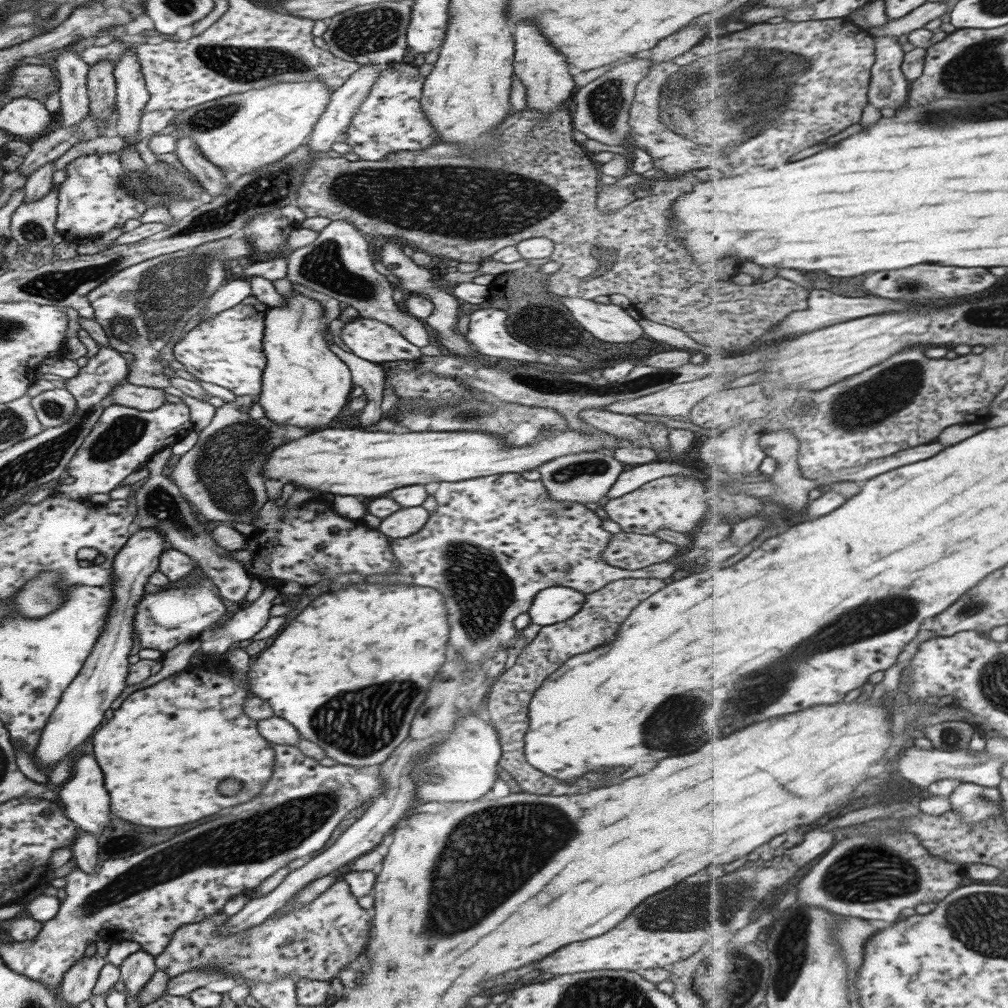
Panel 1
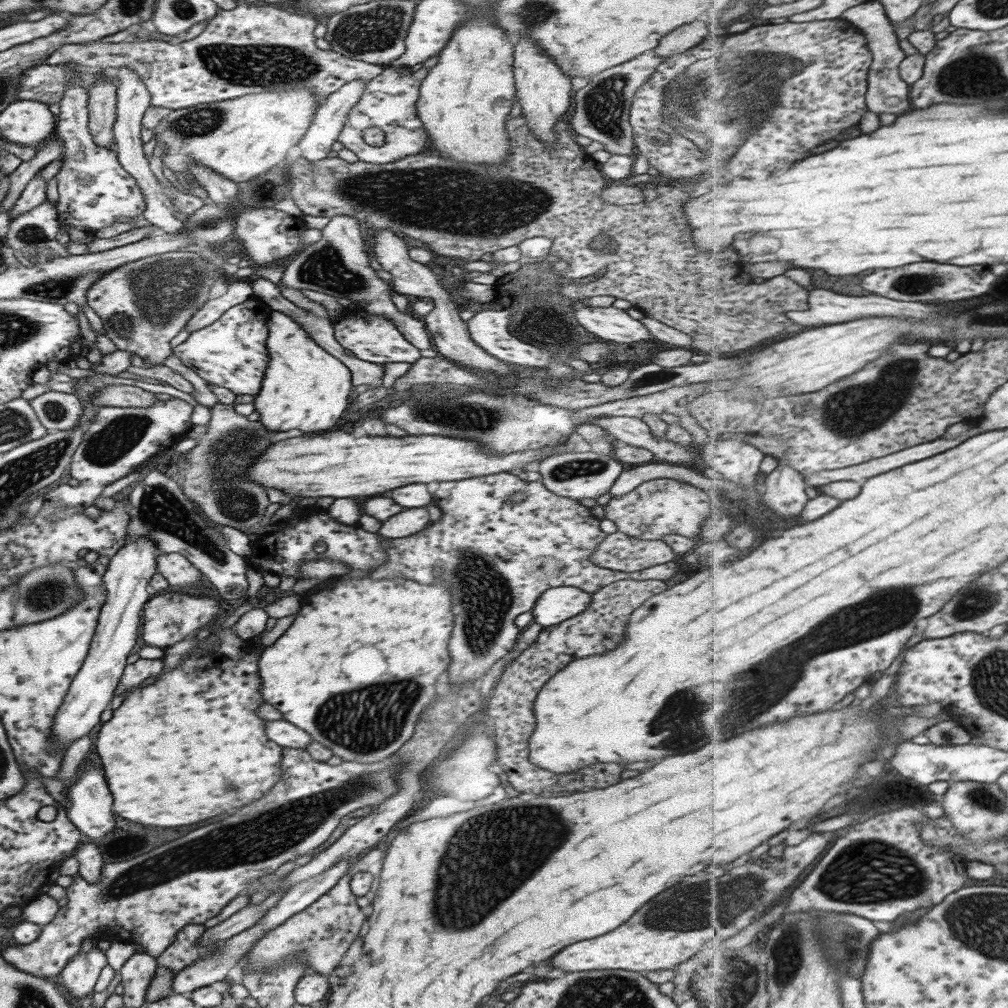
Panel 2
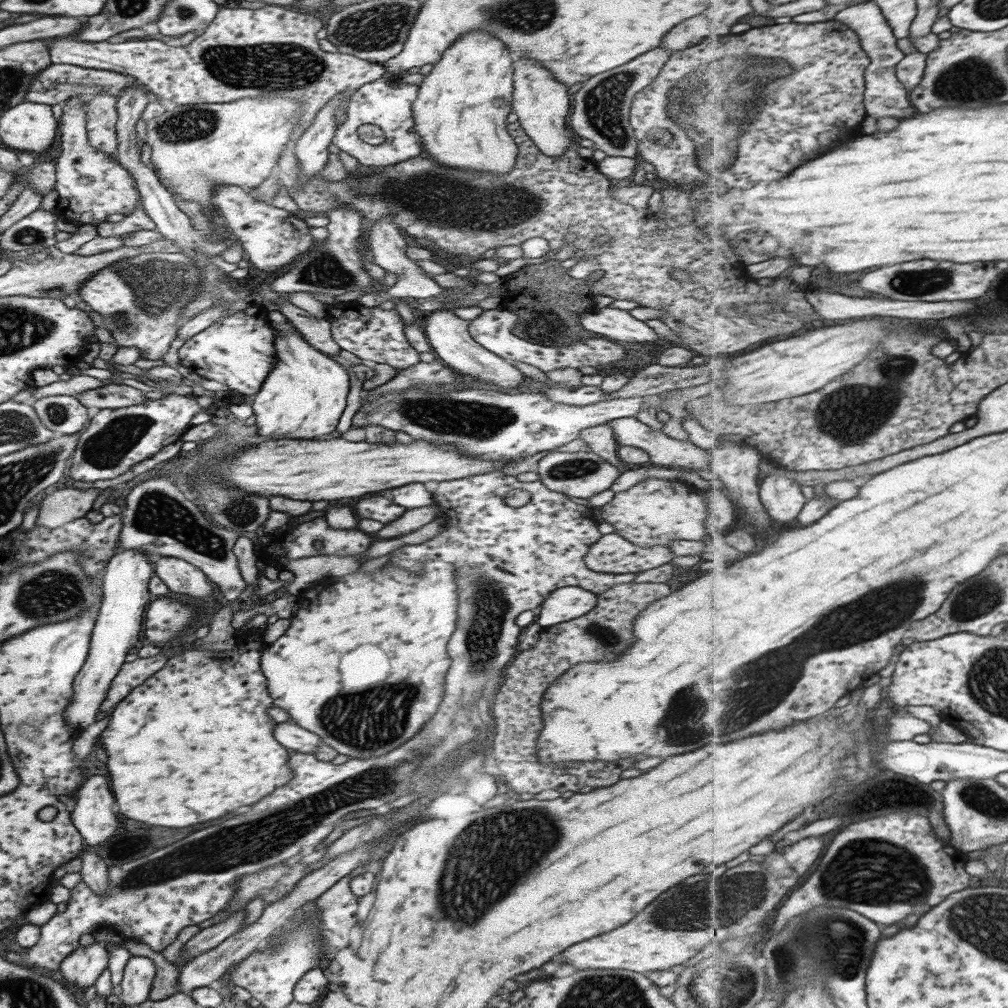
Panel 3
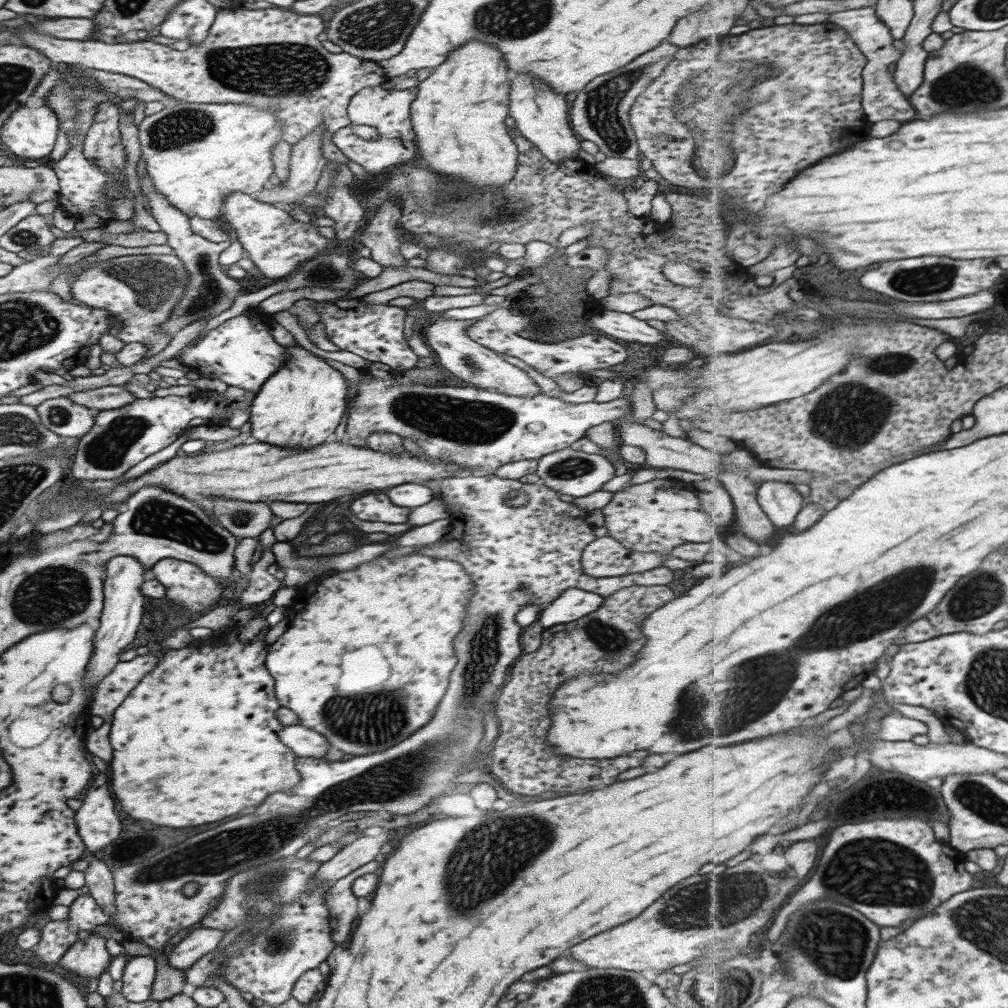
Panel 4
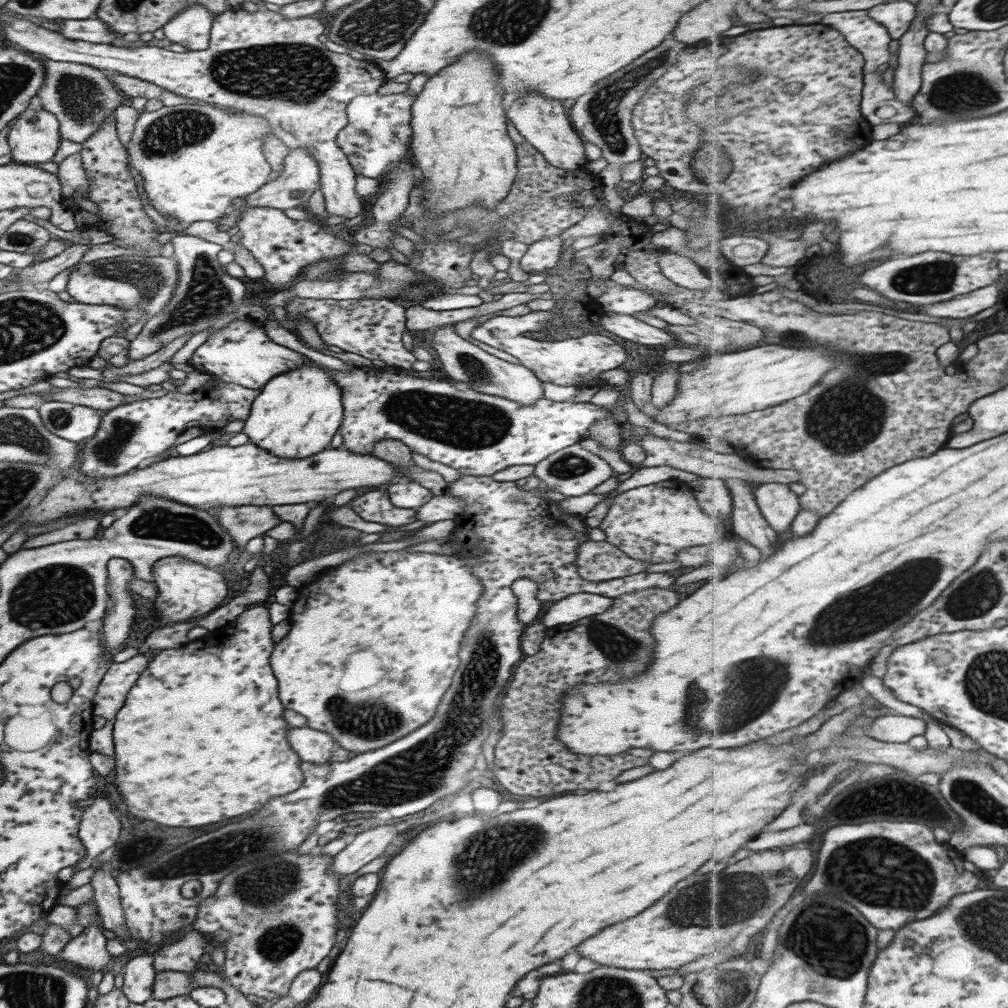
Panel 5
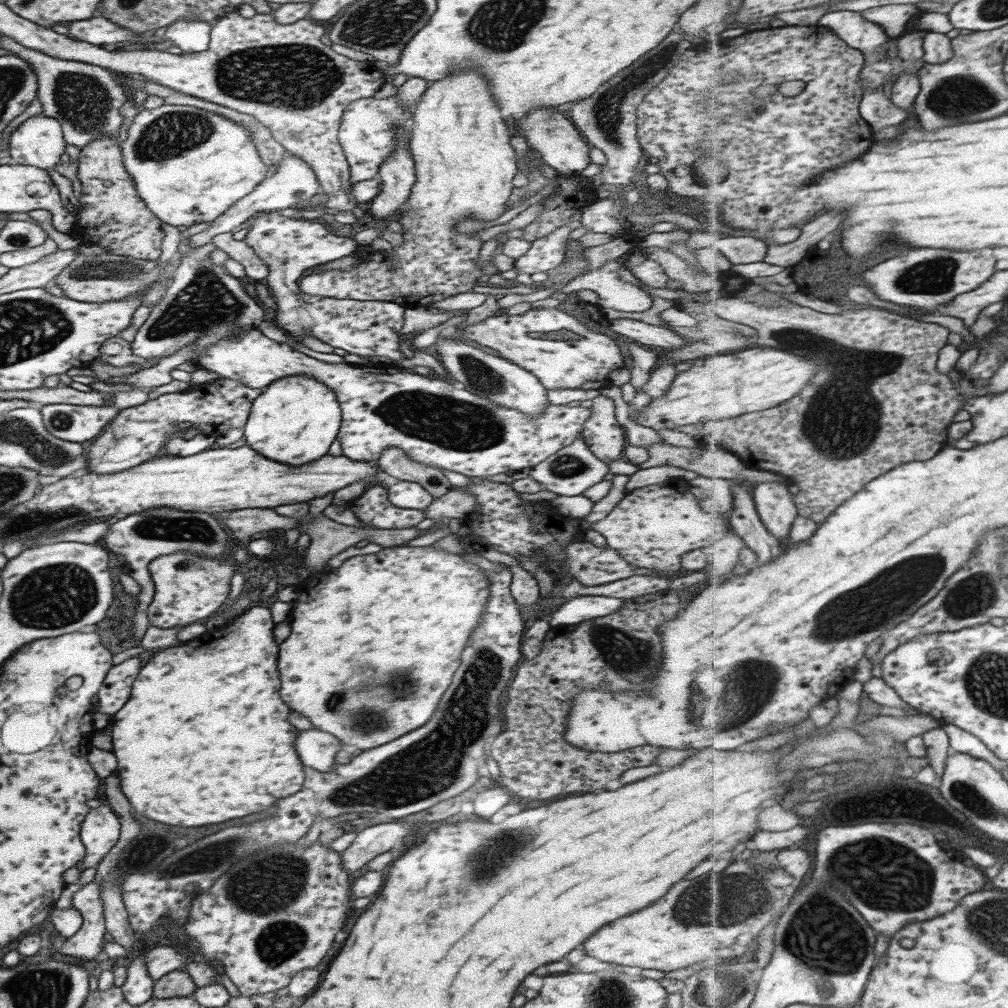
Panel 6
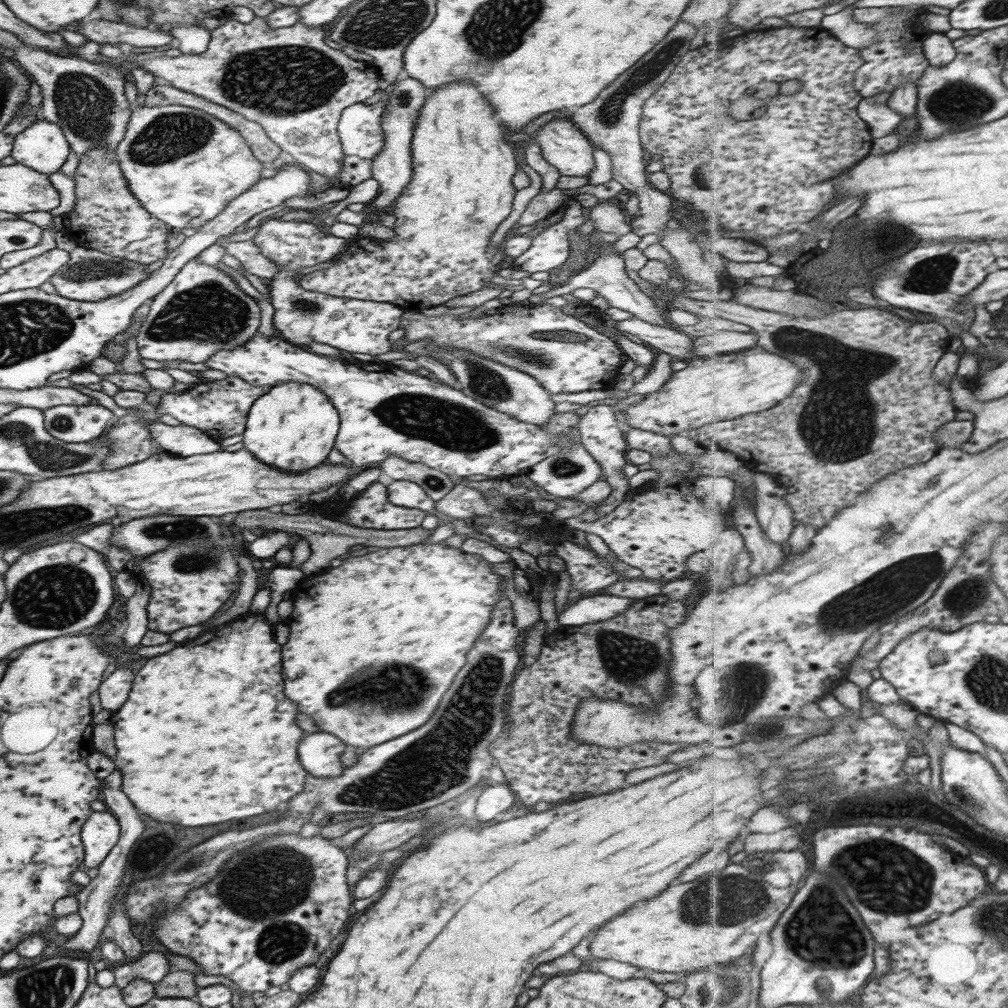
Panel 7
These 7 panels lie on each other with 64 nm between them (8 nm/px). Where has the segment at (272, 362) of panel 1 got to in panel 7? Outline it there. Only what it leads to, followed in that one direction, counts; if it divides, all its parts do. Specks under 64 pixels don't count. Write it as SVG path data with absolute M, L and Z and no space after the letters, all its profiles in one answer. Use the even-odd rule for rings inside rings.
M287 381L275 383L265 394L253 402L247 413L247 420L242 432L243 449L248 450L259 462L277 468L281 472L301 472L321 464L327 458L327 452L334 446L338 431L339 417L337 410L329 404L327 396L313 385Z

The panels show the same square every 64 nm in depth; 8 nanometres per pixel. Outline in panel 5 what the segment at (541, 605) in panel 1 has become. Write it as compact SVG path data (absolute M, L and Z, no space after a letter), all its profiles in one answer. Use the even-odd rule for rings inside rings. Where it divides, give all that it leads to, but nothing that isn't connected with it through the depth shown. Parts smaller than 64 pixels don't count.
M591 593L568 594L556 600L540 621L547 629L557 625L568 625L581 618L605 612L612 605L612 598Z

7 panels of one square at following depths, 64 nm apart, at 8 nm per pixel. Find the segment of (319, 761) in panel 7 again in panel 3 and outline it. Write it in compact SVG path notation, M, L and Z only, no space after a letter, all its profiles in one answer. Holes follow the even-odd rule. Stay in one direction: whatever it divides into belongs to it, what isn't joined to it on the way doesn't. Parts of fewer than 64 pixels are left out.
M281 722L273 726L273 738L288 751L297 751L303 754L313 754L322 741L315 734L303 730L300 726Z

